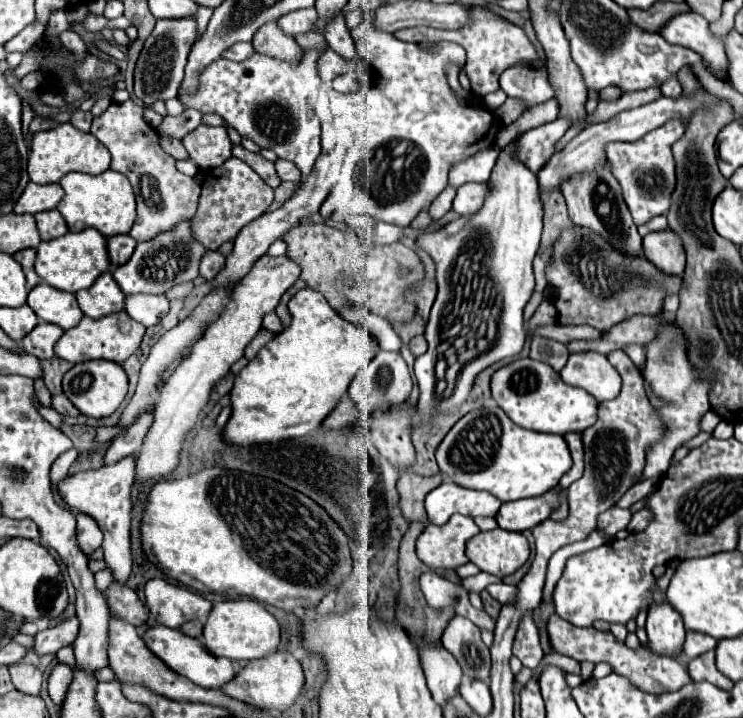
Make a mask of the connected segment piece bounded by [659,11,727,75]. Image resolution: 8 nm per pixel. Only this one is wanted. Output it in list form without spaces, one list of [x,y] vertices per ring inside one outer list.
[[[693,11],[677,13],[659,29],[659,35],[673,45],[683,45],[697,51],[703,61],[711,65],[713,75],[715,71],[727,73],[727,55],[723,51],[723,39],[713,37],[709,33],[709,23],[701,15],[695,15]]]

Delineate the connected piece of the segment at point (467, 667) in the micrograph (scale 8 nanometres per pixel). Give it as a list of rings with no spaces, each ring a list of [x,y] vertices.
[[[455,615],[447,625],[447,631],[443,631],[441,643],[457,659],[465,677],[489,683],[491,677],[489,647],[481,641],[481,633],[475,623]]]

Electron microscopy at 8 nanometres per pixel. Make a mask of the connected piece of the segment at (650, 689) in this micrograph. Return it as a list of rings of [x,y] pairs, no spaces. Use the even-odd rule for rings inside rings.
[[[551,615],[547,621],[547,633],[549,633],[549,641],[557,653],[573,657],[579,663],[583,663],[583,661],[591,661],[595,665],[609,663],[613,673],[629,679],[633,687],[637,687],[645,693],[659,695],[665,691],[677,691],[679,687],[691,683],[687,669],[683,669],[675,659],[655,655],[645,645],[641,645],[639,649],[629,649],[623,641],[615,639],[615,635],[611,631],[597,631],[593,627],[575,627],[575,625],[567,623],[565,619],[561,619],[559,615]]]

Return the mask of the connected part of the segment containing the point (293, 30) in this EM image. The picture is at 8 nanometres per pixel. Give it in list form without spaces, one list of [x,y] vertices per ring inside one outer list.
[[[315,7],[303,9],[303,11],[293,11],[291,15],[283,15],[283,19],[279,19],[277,25],[289,37],[313,31],[317,25],[317,11],[315,11]]]

